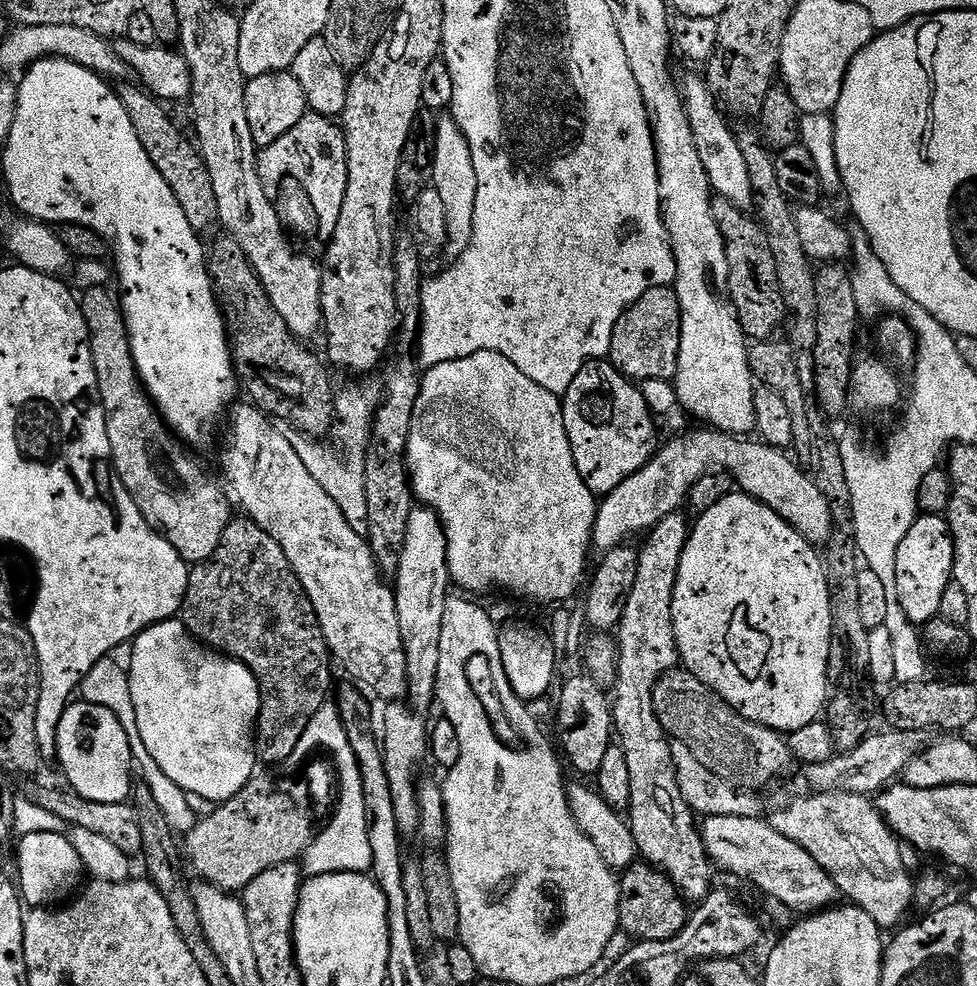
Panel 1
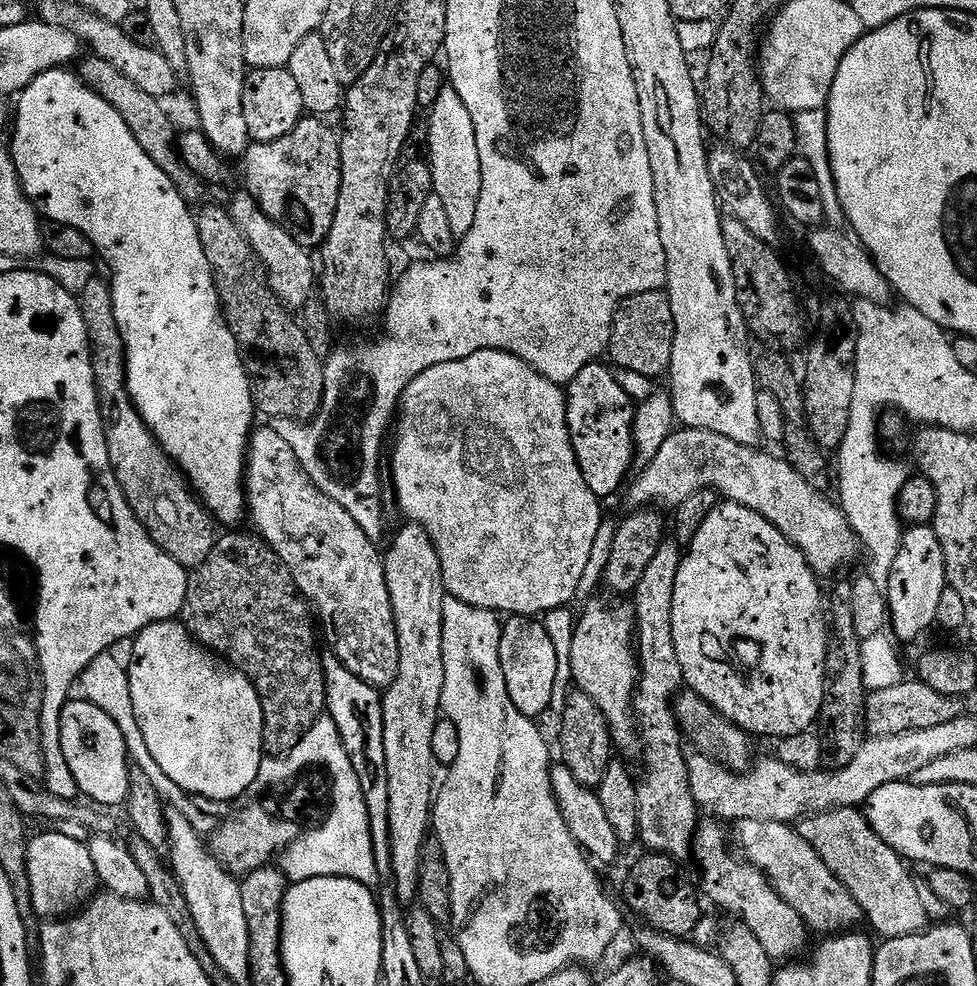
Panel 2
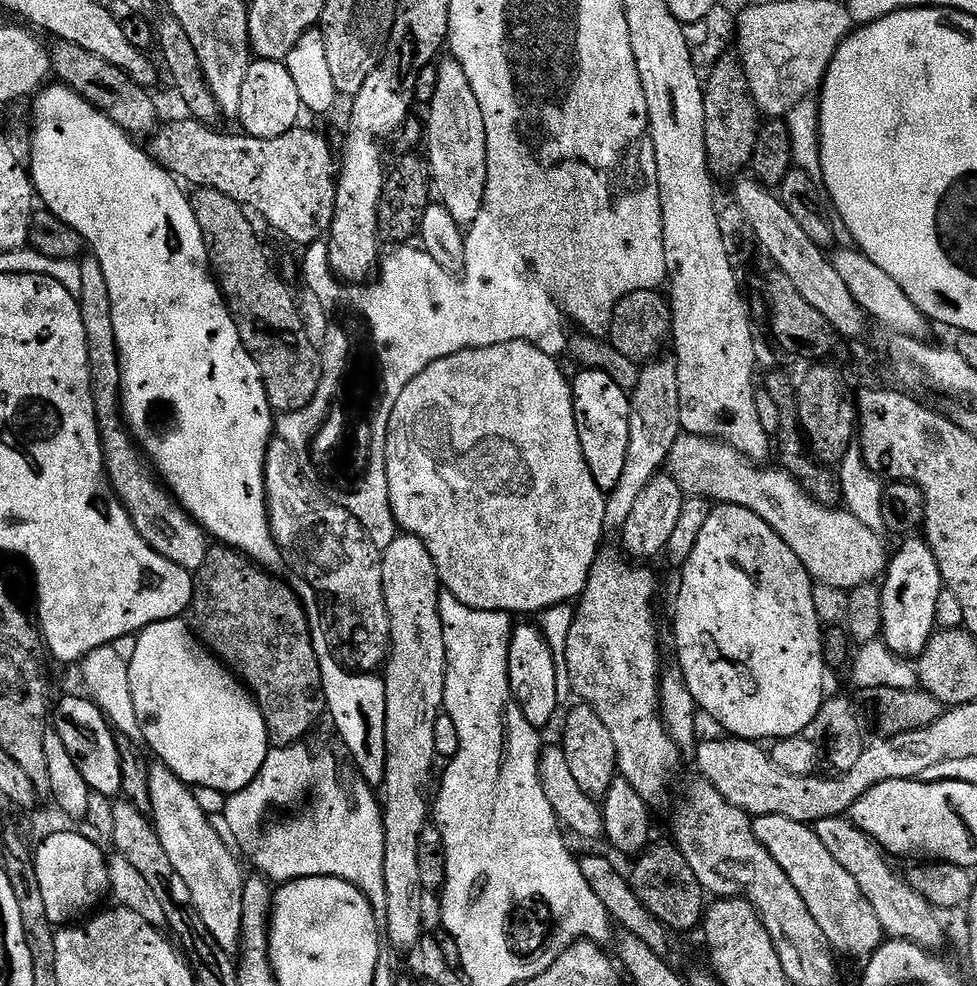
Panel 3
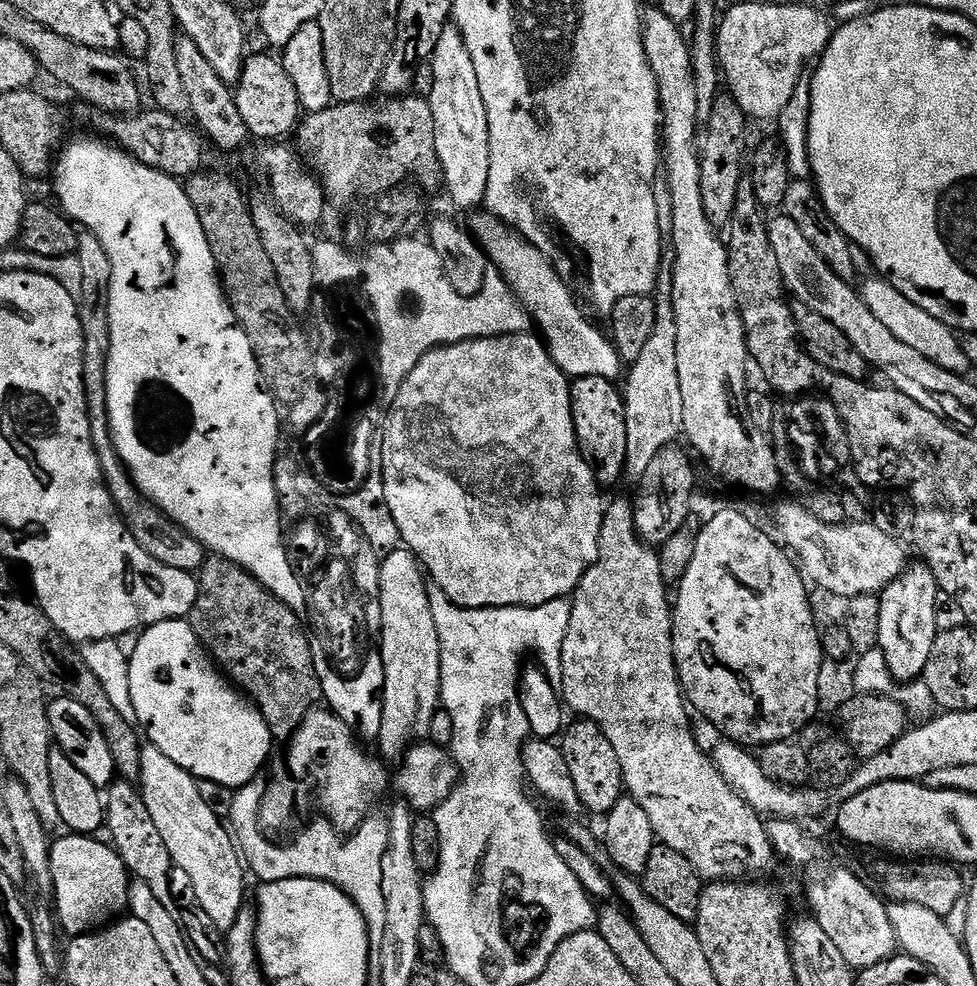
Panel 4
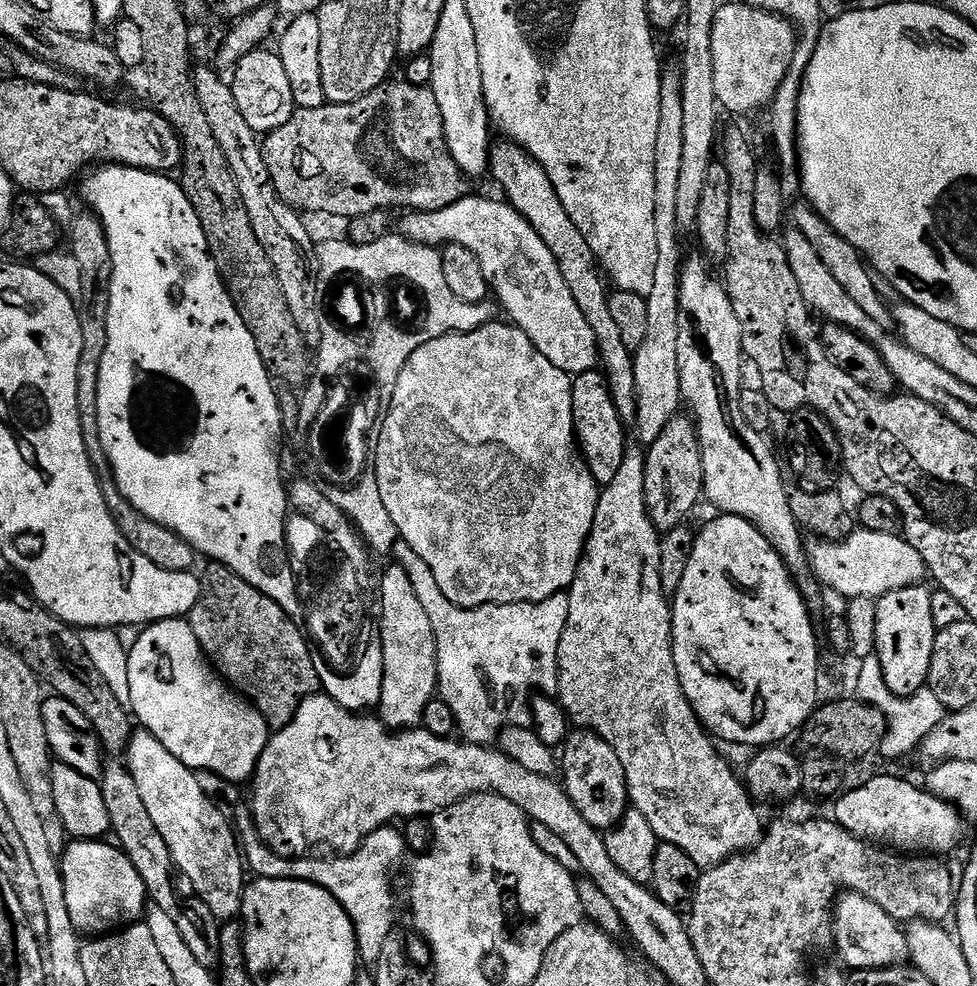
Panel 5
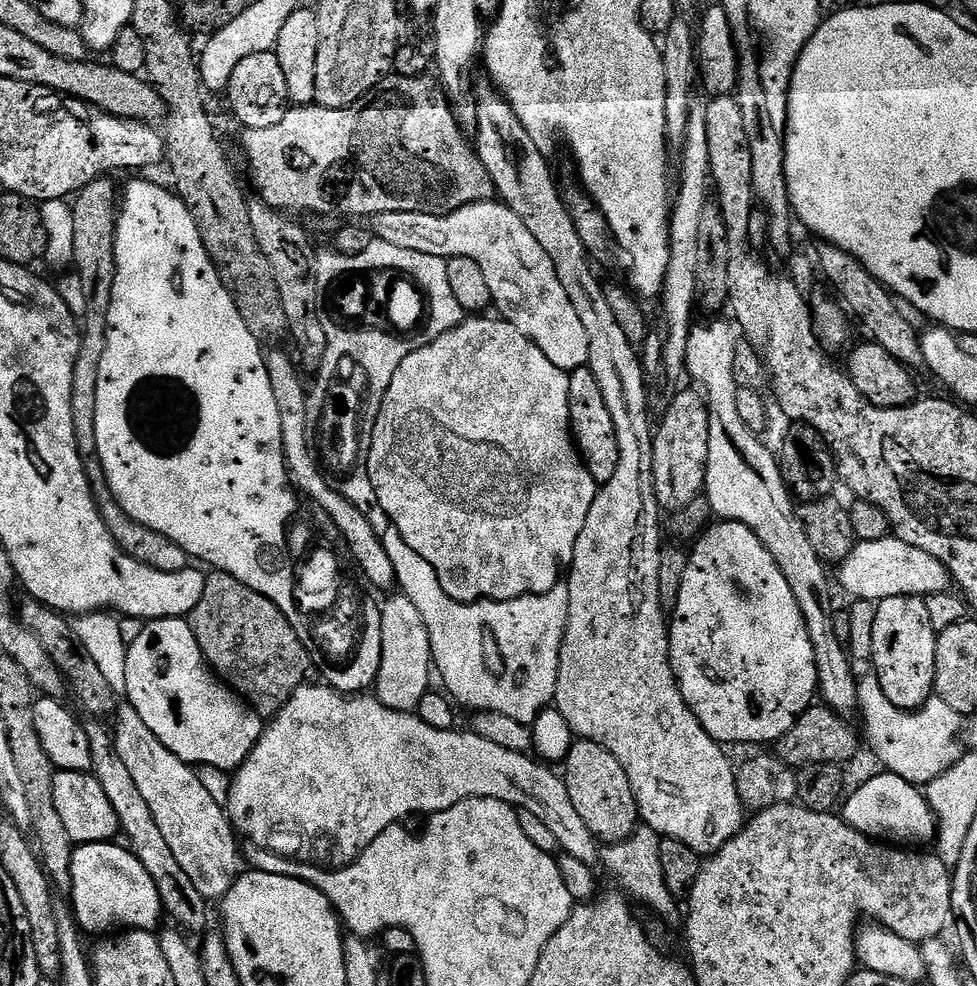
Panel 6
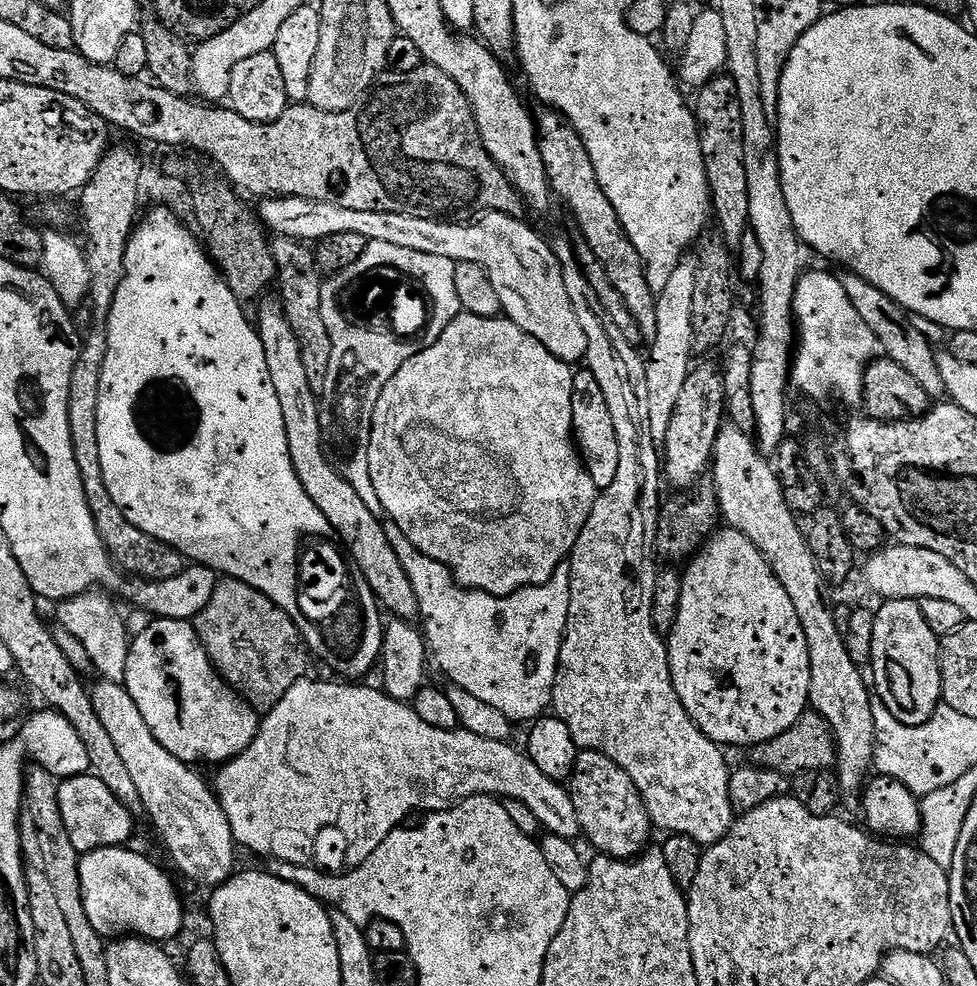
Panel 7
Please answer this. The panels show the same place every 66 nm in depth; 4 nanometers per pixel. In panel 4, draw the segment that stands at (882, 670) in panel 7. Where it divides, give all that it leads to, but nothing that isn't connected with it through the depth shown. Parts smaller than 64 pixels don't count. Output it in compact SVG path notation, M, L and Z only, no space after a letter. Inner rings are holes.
M927 564L905 567L894 582L879 593L882 618L878 618L878 647L884 656L884 664L898 682L919 680L930 662L930 650L934 650L937 631L934 626L934 598L937 594L936 579Z

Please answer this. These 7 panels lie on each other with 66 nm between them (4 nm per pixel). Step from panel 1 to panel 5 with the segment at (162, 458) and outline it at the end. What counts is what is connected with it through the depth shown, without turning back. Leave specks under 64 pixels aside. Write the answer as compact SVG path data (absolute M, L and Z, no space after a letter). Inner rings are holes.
M84 210L75 217L70 225L72 245L70 251L78 258L78 267L82 273L82 302L78 306L80 325L82 326L82 358L78 362L78 410L82 422L82 438L86 442L86 450L90 454L90 462L96 471L96 477L102 490L102 498L106 498L106 506L126 542L138 550L154 566L162 566L162 570L171 572L191 572L197 566L198 553L186 543L174 530L166 530L158 522L146 518L122 494L116 485L110 462L106 458L106 450L102 450L100 431L98 430L98 370L102 366L102 354L106 354L106 318L110 310L110 282L112 281L112 259L110 258L110 242L106 238L104 223L99 216Z

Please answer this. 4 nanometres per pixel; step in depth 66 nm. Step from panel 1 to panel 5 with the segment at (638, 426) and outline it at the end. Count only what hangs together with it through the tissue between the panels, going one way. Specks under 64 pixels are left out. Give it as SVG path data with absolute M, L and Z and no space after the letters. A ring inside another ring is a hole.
M603 371L581 372L573 379L571 406L576 427L576 443L580 455L588 464L590 474L597 485L603 486L614 482L619 468L622 467L626 447L626 441L624 441L626 425L614 406L614 398L608 389L608 378Z

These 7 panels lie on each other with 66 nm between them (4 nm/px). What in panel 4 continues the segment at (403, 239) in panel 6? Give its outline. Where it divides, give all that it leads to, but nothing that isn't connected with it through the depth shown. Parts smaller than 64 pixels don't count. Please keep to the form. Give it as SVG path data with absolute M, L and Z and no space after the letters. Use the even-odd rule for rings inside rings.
M487 210L477 211L473 216L476 217L473 218L472 224L470 223L470 231L476 237L476 243L480 245L485 257L490 261L491 267L499 272L500 277L504 279L504 283L508 284L512 293L520 299L524 309L528 311L529 317L532 320L536 319L536 324L540 327L538 329L539 335L548 349L550 358L560 367L564 375L569 378L597 376L598 378L606 378L613 382L619 381L619 376L621 379L622 373L626 368L625 361L620 359L618 350L612 345L611 339L605 333L603 336L584 317L584 312L576 305L576 300L572 297L571 290L564 285L564 280L556 273L555 266L544 257L543 250L535 248L528 241L531 239L513 228L508 221L501 220L499 216L494 216Z

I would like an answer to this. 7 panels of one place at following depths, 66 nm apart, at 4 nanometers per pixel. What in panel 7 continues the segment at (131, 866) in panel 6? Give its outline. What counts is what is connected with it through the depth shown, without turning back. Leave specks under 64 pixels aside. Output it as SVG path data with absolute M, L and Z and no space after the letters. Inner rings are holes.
M121 846L118 848L99 848L93 852L86 852L80 858L80 877L82 878L82 902L86 906L86 918L90 918L90 926L98 930L98 934L105 938L139 938L153 942L165 942L172 940L184 928L184 904L180 901L180 896L176 893L176 888L172 885L172 880L155 864L152 860L147 860L140 852L131 852L131 847Z

